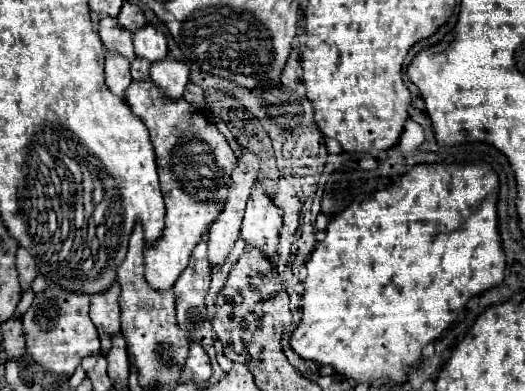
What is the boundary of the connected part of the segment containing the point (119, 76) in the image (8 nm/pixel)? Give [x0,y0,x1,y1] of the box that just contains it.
[106,54,132,98]

